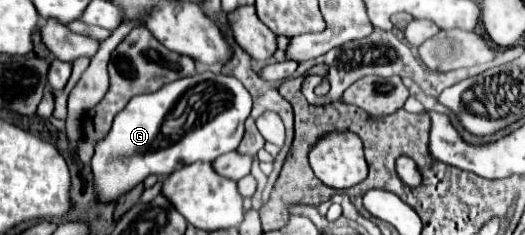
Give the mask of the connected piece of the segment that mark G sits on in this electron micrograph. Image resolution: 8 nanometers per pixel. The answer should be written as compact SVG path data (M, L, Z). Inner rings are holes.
M195 73L167 83L155 93L137 95L115 117L109 135L95 145L91 169L101 201L113 201L133 189L147 175L169 175L183 165L235 151L243 137L243 123L251 113L249 91L229 75Z

